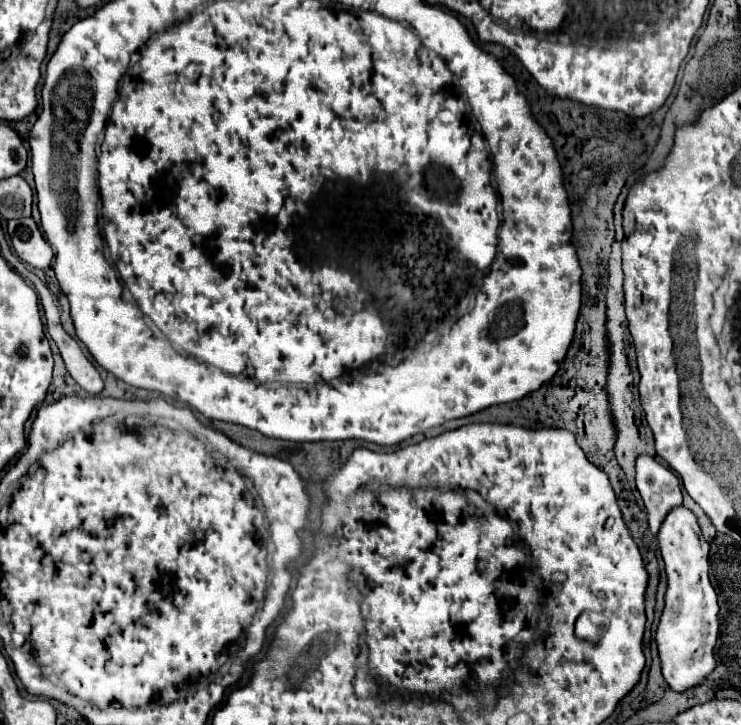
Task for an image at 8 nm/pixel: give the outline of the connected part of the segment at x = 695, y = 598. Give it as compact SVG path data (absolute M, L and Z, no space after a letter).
M681 505L667 515L667 519L663 521L661 531L659 531L659 549L661 549L661 557L665 561L665 573L667 573L669 587L667 587L667 595L665 595L665 609L663 609L663 615L657 625L655 641L657 641L661 665L663 665L663 677L669 685L669 689L683 693L691 687L701 685L705 681L705 677L715 669L713 647L715 647L720 628L720 622L717 619L717 615L719 615L717 593L709 581L709 575L707 575L707 571L709 571L709 563L707 563L709 543L703 539L701 529L697 525L697 519L687 507Z

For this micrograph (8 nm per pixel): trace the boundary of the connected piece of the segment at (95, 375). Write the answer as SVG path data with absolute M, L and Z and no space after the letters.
M17 257L17 271L19 271L23 277L27 277L29 281L33 281L33 285L35 285L39 297L41 297L41 307L43 307L43 311L45 311L47 333L51 335L51 339L53 339L55 345L59 347L59 353L61 353L61 357L63 357L63 361L65 361L67 371L71 373L71 377L73 377L73 379L79 383L79 387L83 387L87 393L93 393L93 395L101 393L101 391L103 391L103 381L101 381L99 371L97 371L95 365L85 357L81 345L79 345L73 337L69 337L69 335L65 333L65 329L61 327L59 309L57 309L57 305L55 305L55 301L53 301L49 289L45 287L45 283L43 283L37 275L33 275L31 271L25 269L23 263L19 261L19 257Z

